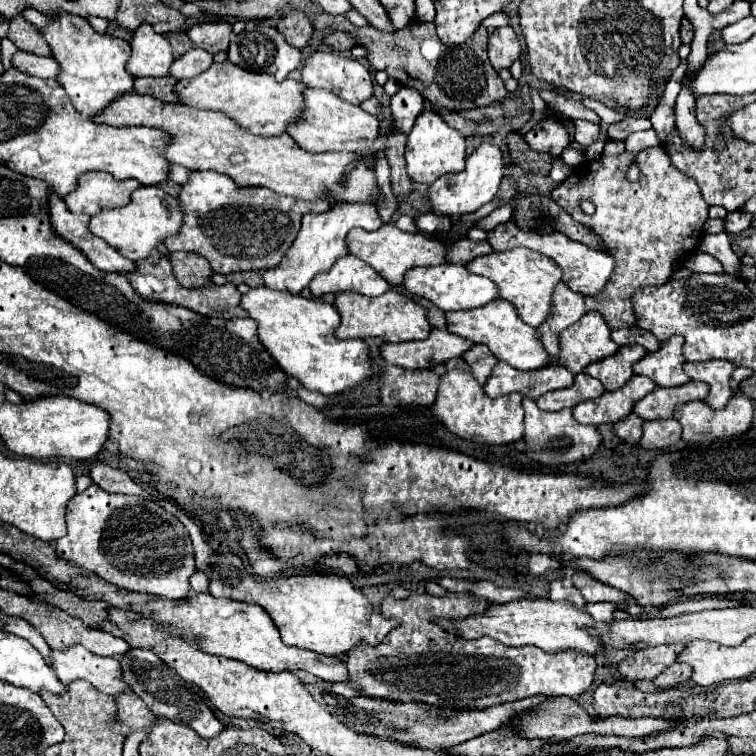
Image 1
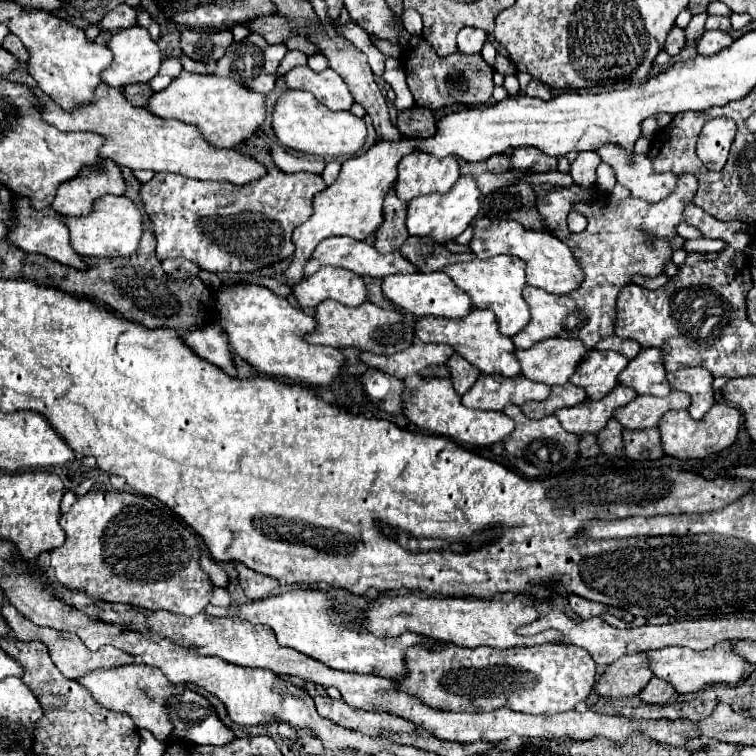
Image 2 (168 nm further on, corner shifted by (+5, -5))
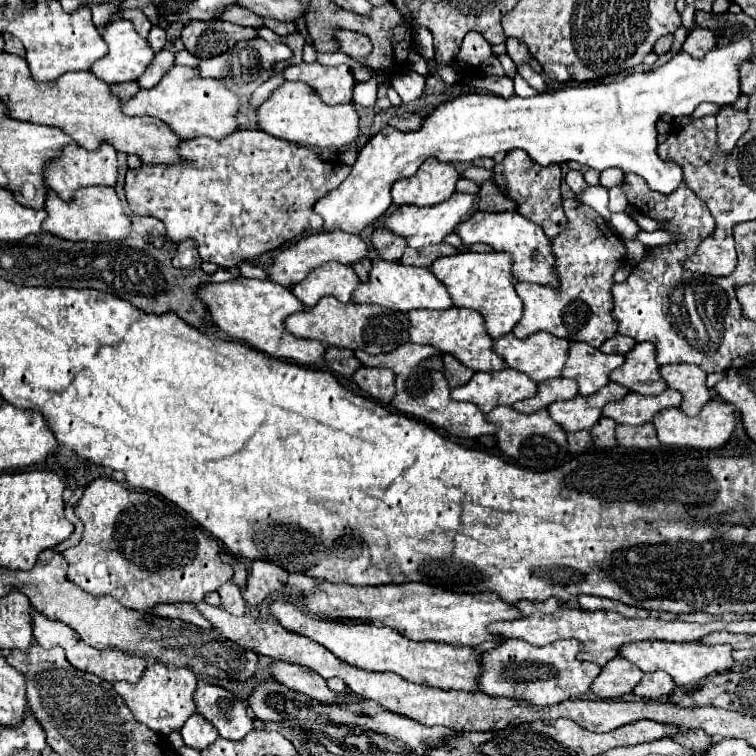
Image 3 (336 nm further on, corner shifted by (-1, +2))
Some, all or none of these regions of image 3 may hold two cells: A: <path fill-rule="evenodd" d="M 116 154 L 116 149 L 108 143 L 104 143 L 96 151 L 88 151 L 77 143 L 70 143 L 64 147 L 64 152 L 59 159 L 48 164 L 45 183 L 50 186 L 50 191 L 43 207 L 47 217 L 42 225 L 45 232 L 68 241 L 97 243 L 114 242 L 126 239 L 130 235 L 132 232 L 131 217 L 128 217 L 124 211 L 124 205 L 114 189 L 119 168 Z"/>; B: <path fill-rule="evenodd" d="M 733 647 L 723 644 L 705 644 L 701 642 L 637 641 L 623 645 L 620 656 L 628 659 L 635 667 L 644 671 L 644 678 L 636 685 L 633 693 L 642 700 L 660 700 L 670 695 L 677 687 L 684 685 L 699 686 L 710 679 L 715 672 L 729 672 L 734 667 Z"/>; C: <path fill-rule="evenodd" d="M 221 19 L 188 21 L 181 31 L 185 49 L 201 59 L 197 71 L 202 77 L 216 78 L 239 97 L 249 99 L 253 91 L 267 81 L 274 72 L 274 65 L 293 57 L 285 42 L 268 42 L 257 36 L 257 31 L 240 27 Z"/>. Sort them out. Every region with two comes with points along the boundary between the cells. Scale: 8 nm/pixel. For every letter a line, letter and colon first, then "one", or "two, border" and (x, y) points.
A: two, border (113, 186), (81, 187), (71, 201), (64, 200), (50, 190)
B: two, border (644, 674), (648, 671), (663, 670), (677, 686)
C: two, border (256, 36), (246, 40), (239, 40), (228, 50), (201, 60)

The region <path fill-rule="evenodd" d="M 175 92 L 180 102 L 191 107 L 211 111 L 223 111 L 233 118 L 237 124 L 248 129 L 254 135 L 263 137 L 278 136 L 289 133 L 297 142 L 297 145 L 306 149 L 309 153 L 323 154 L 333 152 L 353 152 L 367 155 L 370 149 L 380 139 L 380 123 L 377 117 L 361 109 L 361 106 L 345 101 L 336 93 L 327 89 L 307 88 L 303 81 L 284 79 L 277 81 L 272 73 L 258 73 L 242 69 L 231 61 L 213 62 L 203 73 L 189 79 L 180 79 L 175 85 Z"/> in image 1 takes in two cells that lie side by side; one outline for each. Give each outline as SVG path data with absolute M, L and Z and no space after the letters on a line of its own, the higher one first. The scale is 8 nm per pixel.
M231 61L213 62L203 73L189 79L180 79L175 92L180 102L191 107L211 111L223 111L237 124L254 135L278 136L290 125L298 123L305 110L303 81L284 79L277 81L272 73L258 73L242 69Z
M308 88L304 93L305 110L298 123L290 125L289 133L297 145L309 153L353 152L367 155L380 139L380 123L377 117L361 109L361 106L345 101L327 89Z

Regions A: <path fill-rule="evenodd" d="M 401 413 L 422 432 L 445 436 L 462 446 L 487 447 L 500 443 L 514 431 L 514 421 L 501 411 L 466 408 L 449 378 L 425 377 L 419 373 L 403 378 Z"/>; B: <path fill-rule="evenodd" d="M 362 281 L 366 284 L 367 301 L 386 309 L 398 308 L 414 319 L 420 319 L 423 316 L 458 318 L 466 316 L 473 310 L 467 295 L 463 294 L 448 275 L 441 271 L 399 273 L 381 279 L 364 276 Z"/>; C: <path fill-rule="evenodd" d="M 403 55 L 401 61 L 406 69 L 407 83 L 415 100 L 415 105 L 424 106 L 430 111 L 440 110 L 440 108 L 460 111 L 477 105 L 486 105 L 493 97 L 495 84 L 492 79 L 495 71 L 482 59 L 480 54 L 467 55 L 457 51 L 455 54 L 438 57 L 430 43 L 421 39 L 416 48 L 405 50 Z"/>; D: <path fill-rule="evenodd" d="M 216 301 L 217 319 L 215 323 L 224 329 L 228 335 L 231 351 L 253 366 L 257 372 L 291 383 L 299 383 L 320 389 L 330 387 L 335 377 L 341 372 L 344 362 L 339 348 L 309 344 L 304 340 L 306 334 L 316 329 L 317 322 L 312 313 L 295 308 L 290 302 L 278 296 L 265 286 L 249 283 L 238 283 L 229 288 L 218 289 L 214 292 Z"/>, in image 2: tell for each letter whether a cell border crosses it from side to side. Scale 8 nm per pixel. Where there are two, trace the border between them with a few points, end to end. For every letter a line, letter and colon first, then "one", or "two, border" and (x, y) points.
A: one
B: two, border (381, 279), (381, 291), (392, 307)
C: one
D: one

